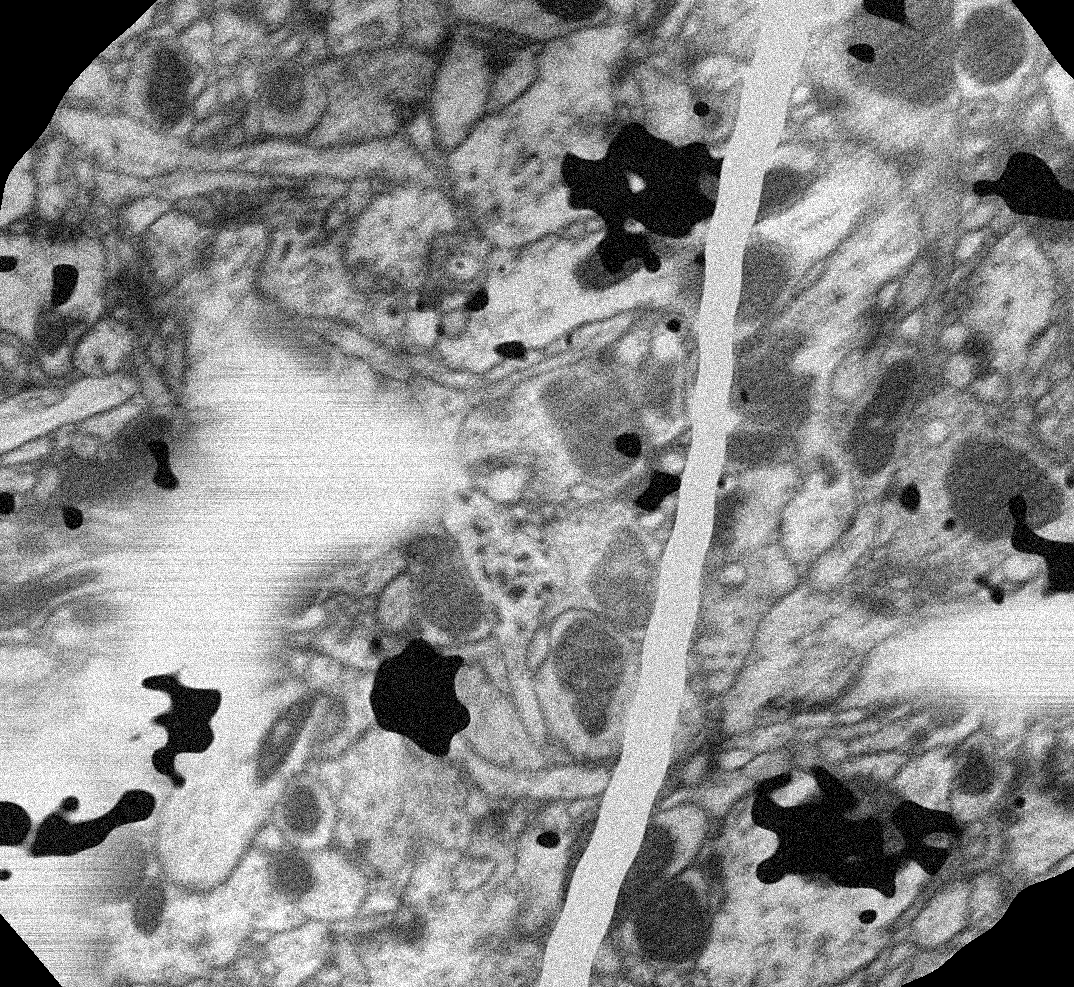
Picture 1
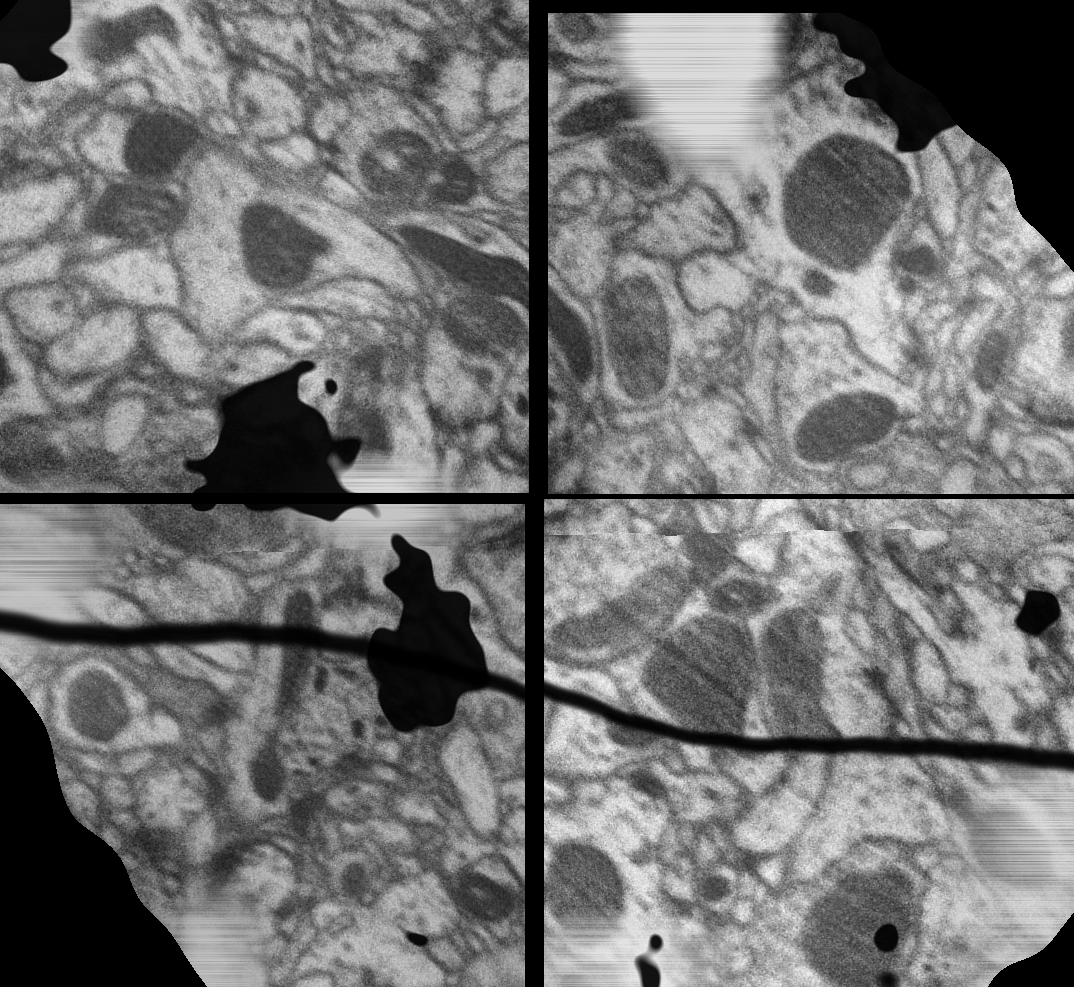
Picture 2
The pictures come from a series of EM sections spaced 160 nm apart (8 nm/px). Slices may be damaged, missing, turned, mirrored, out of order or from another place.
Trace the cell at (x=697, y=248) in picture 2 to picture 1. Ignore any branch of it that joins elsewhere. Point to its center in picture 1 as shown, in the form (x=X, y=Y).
(x=716, y=798)

